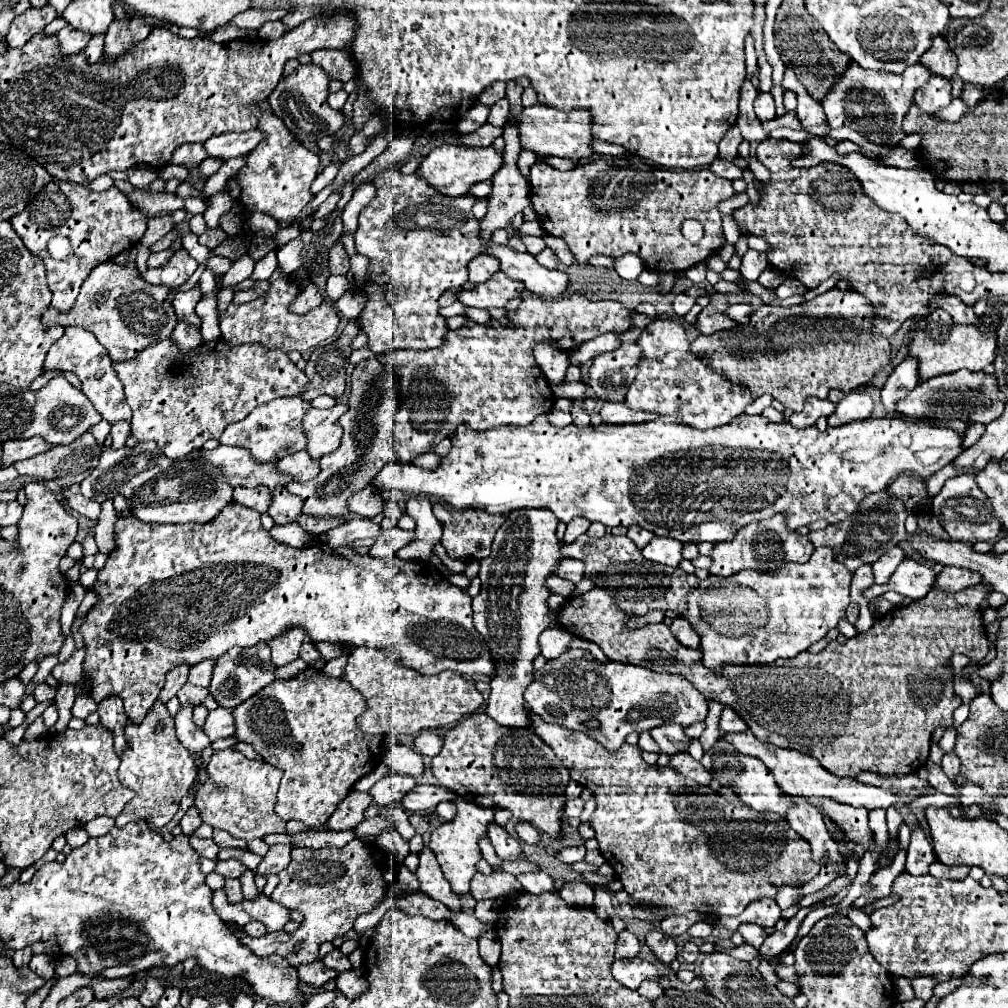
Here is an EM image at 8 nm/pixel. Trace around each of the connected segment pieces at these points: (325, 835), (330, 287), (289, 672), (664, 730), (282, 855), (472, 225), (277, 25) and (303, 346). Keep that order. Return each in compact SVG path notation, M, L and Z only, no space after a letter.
M341 830L341 832L301 832L295 834L293 846L307 846L307 848L325 848L325 846L345 846L355 840L355 830Z
M329 276L329 280L327 280L327 298L331 298L331 300L337 300L345 290L349 288L349 282L347 282L347 278L345 276Z
M301 659L277 668L275 674L277 679L290 679L308 668L308 665Z
M665 724L665 726L653 728L653 730L649 730L649 734L661 746L663 754L687 752L689 742L691 742L691 738L685 736L685 728L679 724Z
M277 844L277 846L271 846L267 856L263 856L259 868L257 868L257 874L279 874L281 870L285 870L289 866L289 860L291 860L291 846L287 844Z
M397 166L387 168L373 178L375 196L373 200L359 212L359 230L355 232L357 252L369 258L369 272L363 292L367 294L367 304L361 316L361 332L369 336L369 348L375 354L385 354L397 348L409 350L431 350L443 344L443 336L447 334L445 318L439 314L439 296L449 288L459 288L465 284L465 272L469 260L479 254L491 254L500 261L501 272L505 272L511 280L519 280L525 288L541 298L561 298L569 294L569 276L559 270L547 270L529 252L513 250L509 244L497 246L491 240L483 242L479 232L481 224L473 216L471 208L475 204L473 196L441 196L437 190L429 186L427 180L421 180L417 174L405 176Z
M281 21L266 22L259 30L259 38L275 40L287 32L286 26Z
M277 268L273 272L273 276L269 278L271 286L265 296L261 296L253 302L247 302L247 304L229 304L227 310L219 314L221 336L229 344L259 342L271 350L283 350L283 352L291 352L291 350L303 352L303 350L309 350L309 348L321 344L323 340L331 338L339 326L339 314L337 314L335 306L321 304L321 306L313 308L313 312L307 312L305 316L297 316L295 312L289 312L289 304L293 302L293 296L297 296L297 292L301 292L301 288L293 282L295 280L291 276L281 276L281 270Z

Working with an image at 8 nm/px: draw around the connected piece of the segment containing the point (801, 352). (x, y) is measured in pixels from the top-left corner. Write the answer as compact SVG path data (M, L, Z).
M829 290L815 300L809 300L801 306L789 308L791 316L775 318L771 316L773 306L761 306L757 312L751 314L749 324L739 324L735 330L715 332L711 336L699 336L691 342L691 348L697 356L705 360L715 372L721 372L729 380L743 384L751 390L753 398L763 394L775 396L785 408L793 412L801 412L807 396L827 398L831 388L839 388L843 392L851 392L863 384L867 384L881 366L889 364L891 360L891 344L887 338L877 338L873 332L867 330L867 322L873 320L873 308L859 292L851 290Z

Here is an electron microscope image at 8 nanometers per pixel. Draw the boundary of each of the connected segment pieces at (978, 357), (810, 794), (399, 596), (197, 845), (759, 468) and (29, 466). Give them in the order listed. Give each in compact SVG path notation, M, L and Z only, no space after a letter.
M933 310L931 316L927 316L927 320L917 318L919 328L917 328L915 340L911 344L909 356L919 360L919 378L929 380L933 376L957 372L961 368L977 372L977 370L985 370L987 366L991 366L993 360L995 360L995 352L997 352L997 328L999 328L999 322L1001 322L1001 312L999 310L985 312L981 316L979 326L989 326L987 332L981 332L975 324L969 324L969 326L953 324L951 316L945 310Z
M751 730L747 732L741 732L741 734L725 734L723 736L727 742L731 742L741 754L749 754L749 756L755 756L755 758L761 758L763 764L769 768L769 772L775 776L775 782L777 786L785 792L785 794L791 794L791 796L805 796L805 798L831 798L835 802L841 802L841 804L849 804L849 806L855 806L855 808L867 808L867 810L875 810L875 808L889 808L889 806L895 806L895 804L909 804L913 802L917 796L921 796L921 792L909 792L909 794L895 794L895 792L889 792L889 790L883 790L883 788L877 788L877 786L869 786L869 784L863 784L863 782L857 782L857 780L849 780L849 778L839 778L831 772L827 772L815 758L807 756L807 754L801 754L797 750L785 750L785 748L777 748L773 744L767 744L767 742L761 742L755 738L755 734Z
M231 502L229 506L223 508L223 512L207 524L147 524L137 520L133 514L127 518L117 518L117 548L111 552L107 564L103 570L99 570L99 578L93 584L93 592L101 598L87 614L85 624L81 626L81 632L85 636L85 648L87 648L87 658L83 662L85 672L91 676L93 686L91 694L97 702L101 702L107 696L121 696L125 704L125 714L133 724L139 724L153 702L157 700L157 694L161 692L161 684L165 684L165 674L177 666L177 664L189 664L195 666L207 658L219 658L223 656L229 648L233 646L255 646L259 640L269 642L273 636L281 634L289 626L303 626L307 636L313 642L333 642L333 644L351 644L351 646L367 646L367 648L397 648L401 652L401 662L407 668L413 668L425 676L437 674L443 670L459 672L459 674L485 674L493 676L493 658L489 656L489 646L485 644L483 636L475 630L473 626L473 612L471 612L471 596L449 584L447 578L441 576L441 572L427 564L427 562L413 562L413 560L399 560L399 558L371 558L371 556L359 556L351 548L337 548L333 550L331 546L317 542L307 548L293 550L287 544L279 544L277 540L271 538L271 534L261 526L261 514L257 510L245 508L237 502Z
M193 836L193 838L191 838L191 846L193 846L193 850L195 850L199 856L203 856L203 858L215 858L217 852L219 852L219 846L217 846L211 838L201 840L201 838Z
M547 414L537 416L537 420L529 426L499 426L499 428L491 428L485 432L477 432L471 428L465 428L465 424L461 424L461 428L457 428L451 436L451 450L445 458L441 458L439 468L435 470L425 470L419 468L415 464L401 464L401 462L389 462L385 464L385 468L375 476L373 486L377 490L383 488L397 488L397 490L405 490L405 492L423 492L423 494L431 494L431 496L439 496L443 500L447 500L453 508L463 510L463 508L481 508L489 514L507 514L511 510L521 510L521 508L547 508L551 510L561 522L571 522L575 516L585 516L589 522L601 522L605 526L631 526L637 524L657 536L665 536L665 538L677 538L681 542L721 542L721 540L731 540L739 528L743 528L745 524L753 522L753 520L765 520L771 518L773 514L785 514L789 518L787 526L791 530L797 530L801 526L809 526L811 522L825 518L831 524L841 522L845 518L849 518L859 502L871 494L871 492L879 492L885 490L897 476L911 476L917 480L929 480L937 470L941 470L943 466L951 464L965 448L963 448L963 438L965 432L957 432L953 428L941 428L941 426L931 426L927 422L913 422L913 420L905 420L905 418L869 418L869 420L857 420L857 422L849 422L843 424L841 428L827 428L825 432L819 432L817 426L813 428L803 428L797 430L793 428L787 420L783 420L781 424L775 424L771 420L767 420L765 416L739 416L737 422L727 424L727 426L719 426L719 428L709 428L709 430L697 430L697 428L689 428L687 424L681 424L681 420L677 418L657 418L655 422L643 422L643 424L599 424L599 426L585 426L585 428L577 428L575 424L569 424L565 428L555 428L549 420Z
M87 432L69 446L53 446L47 452L37 454L37 456L33 456L29 460L15 462L13 466L23 476L33 476L33 478L37 478L41 482L53 482L59 488L67 488L67 486L73 486L73 484L81 484L81 480L97 466L101 452L103 452L103 444L97 444L97 440Z

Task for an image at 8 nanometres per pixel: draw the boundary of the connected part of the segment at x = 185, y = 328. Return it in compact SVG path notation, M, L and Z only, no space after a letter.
M179 320L179 324L175 326L171 338L183 352L187 352L187 350L197 348L201 344L201 330L197 326L187 324L185 320Z

